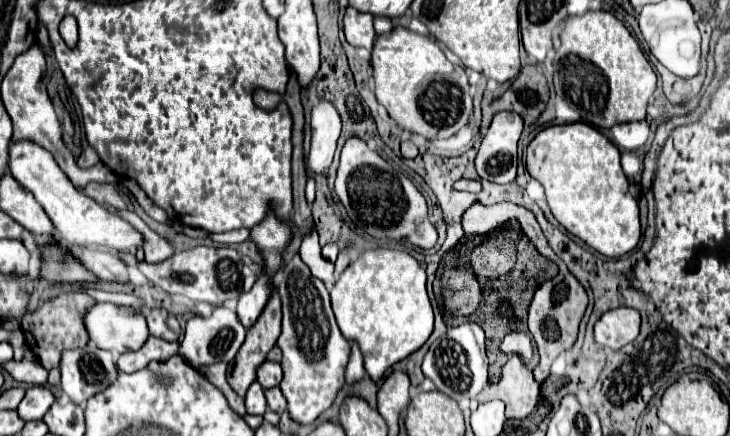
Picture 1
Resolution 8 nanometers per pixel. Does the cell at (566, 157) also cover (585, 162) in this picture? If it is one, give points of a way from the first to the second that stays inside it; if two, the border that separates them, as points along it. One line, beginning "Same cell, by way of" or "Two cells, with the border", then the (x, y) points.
Same cell, by way of (576, 161)

